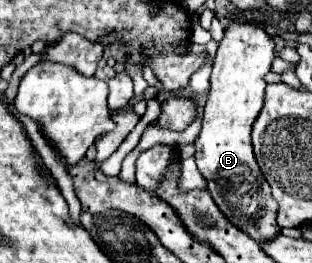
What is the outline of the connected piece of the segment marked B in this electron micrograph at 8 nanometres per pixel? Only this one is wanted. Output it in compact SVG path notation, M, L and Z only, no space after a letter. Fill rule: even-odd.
M229 22L225 38L215 54L203 128L195 140L197 166L207 180L209 194L225 218L239 230L247 232L257 244L263 244L281 232L277 224L279 204L273 200L265 176L261 176L251 146L251 126L263 106L263 76L271 70L271 62L275 58L273 46L273 38L261 28L259 22Z

